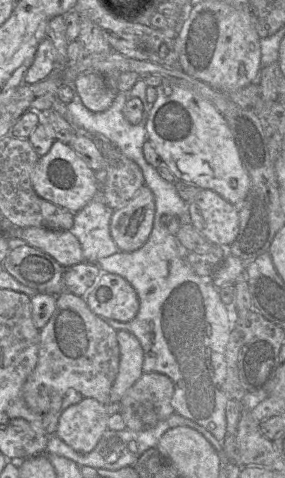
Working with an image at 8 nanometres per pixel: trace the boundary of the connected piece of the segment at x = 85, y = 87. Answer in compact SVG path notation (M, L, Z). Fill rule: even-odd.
M96 72L80 74L74 82L74 87L83 105L91 112L106 111L117 93L110 89L105 77Z

